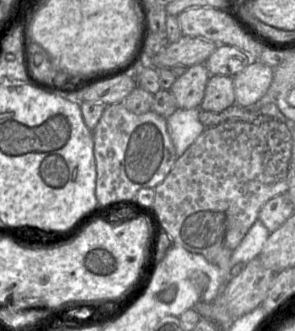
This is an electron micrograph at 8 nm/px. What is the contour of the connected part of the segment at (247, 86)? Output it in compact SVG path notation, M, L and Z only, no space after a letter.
M252 60L234 79L235 104L254 106L268 91L274 76L274 67Z

